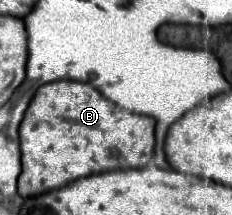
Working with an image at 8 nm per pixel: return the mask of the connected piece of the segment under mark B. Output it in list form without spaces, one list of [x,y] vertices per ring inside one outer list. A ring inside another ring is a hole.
[[[59,80],[43,84],[19,126],[21,164],[19,196],[37,196],[67,186],[67,182],[125,168],[145,168],[155,152],[155,120],[123,110],[105,100],[91,84]],[[117,150],[117,156],[111,152]]]

